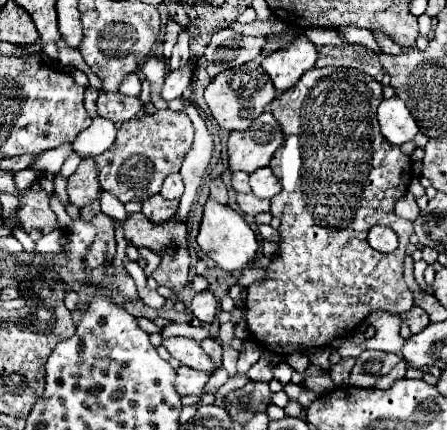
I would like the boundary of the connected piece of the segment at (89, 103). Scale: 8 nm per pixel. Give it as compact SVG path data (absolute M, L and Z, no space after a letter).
M86 86L86 92L84 92L84 108L88 110L88 114L90 114L92 118L98 116L98 112L96 112L96 98L98 98L98 94L100 94L98 88Z

